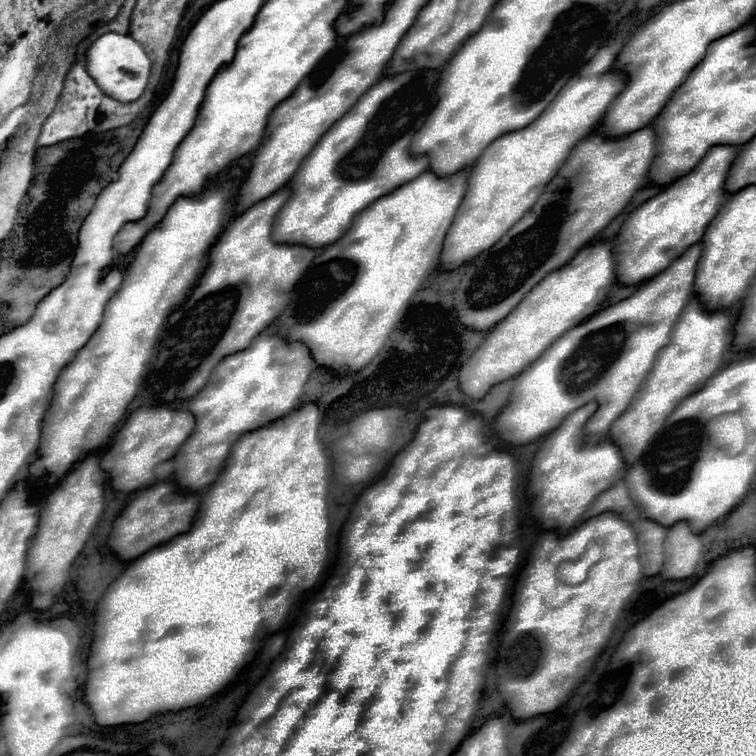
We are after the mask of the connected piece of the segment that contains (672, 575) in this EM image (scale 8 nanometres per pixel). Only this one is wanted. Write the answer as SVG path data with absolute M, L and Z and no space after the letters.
M677 522L669 528L665 540L665 566L661 574L669 580L683 580L693 574L701 556L701 536L691 532L687 522Z

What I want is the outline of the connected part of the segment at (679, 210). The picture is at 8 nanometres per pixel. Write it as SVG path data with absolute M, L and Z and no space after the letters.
M713 146L707 156L689 174L677 178L657 196L643 202L629 214L619 230L619 282L639 284L665 270L675 258L679 258L689 246L697 244L709 222L721 210L727 196L725 180L729 168L737 156L737 146Z

